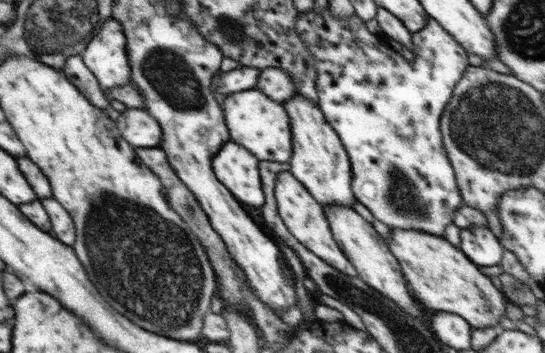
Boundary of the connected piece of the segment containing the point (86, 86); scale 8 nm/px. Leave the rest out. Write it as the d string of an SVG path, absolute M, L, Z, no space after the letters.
M76 54L69 56L65 61L66 64L63 66L62 70L69 78L70 82L73 82L78 90L81 90L94 105L97 105L100 109L106 110L111 103L111 98L100 90L100 86L94 74L92 74L90 69L84 64L81 55Z

